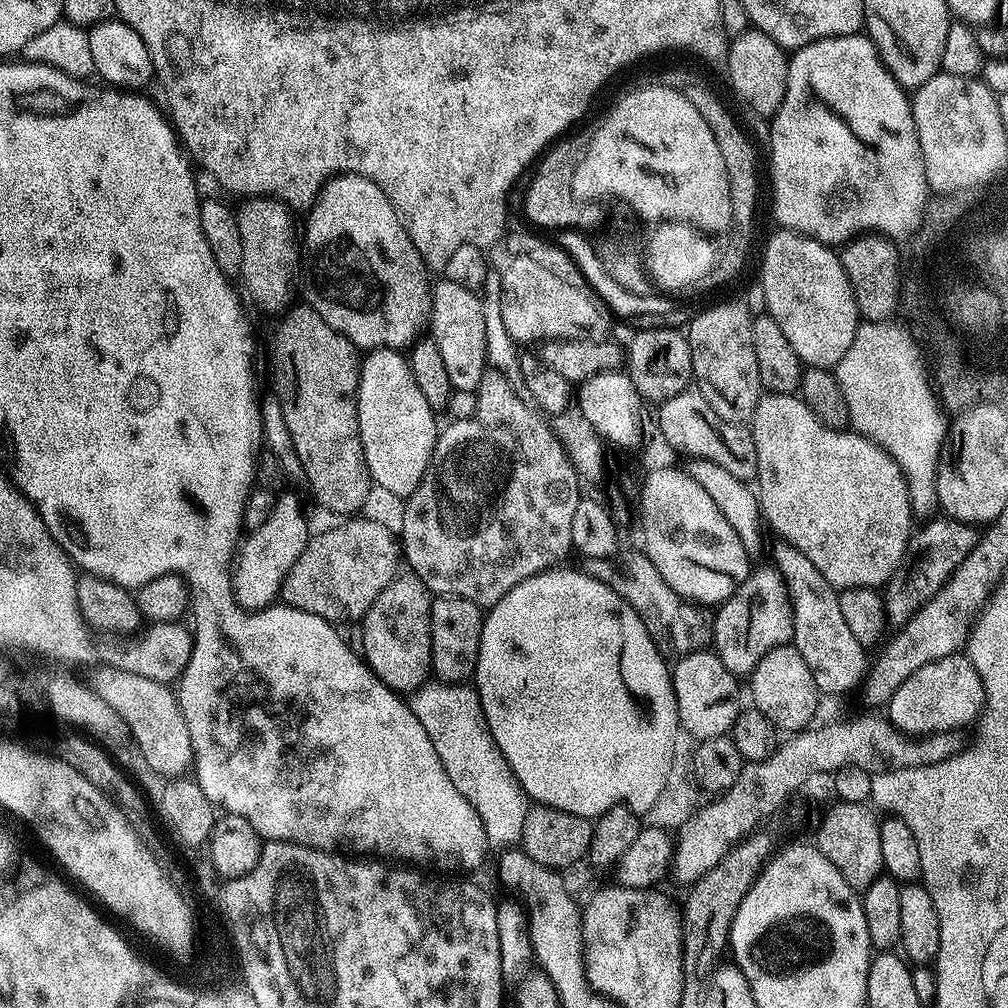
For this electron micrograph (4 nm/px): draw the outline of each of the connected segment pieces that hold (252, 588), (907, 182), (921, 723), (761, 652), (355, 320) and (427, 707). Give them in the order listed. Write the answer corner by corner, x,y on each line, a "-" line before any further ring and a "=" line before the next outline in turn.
292,492
286,493
285,496
277,495
274,510
270,510
270,518
266,518
266,526
258,526
258,530
247,533
246,539
239,545
238,559
234,564
236,603
246,610
269,607
279,597
282,582
286,578
286,574
290,574
290,566
294,566
294,562
298,562
302,550
306,550
309,539
308,520
304,517
304,508
300,505
299,498
=
857,34
855,36
831,36
825,40
815,40
813,44
807,44
804,48
795,49
791,53
788,62
788,81
786,82
786,94
782,98
782,106
777,110
775,116
771,117
770,124
772,124
772,212
776,215
776,220
781,229
790,232
801,232
803,236
814,238
818,242
827,244
829,246
843,246
850,240
855,240
861,234
879,234
888,237
893,242
901,242
907,238
915,237
916,232
920,229
920,223
924,221
926,209
929,207
928,196
930,197
930,189
928,186
928,179
926,178
926,166
922,158
922,146
918,142
918,130
914,126
914,114
912,113
912,102
909,93
890,73
888,68
882,62
882,58
878,54
878,50
874,46
874,42
869,40
867,35
=
967,655
947,656
922,670
914,670
886,705
887,719
897,731
912,738
933,736
936,732
955,732
967,729
967,724
984,711
984,683
=
774,566
767,567
753,567
748,573
746,582
742,582
742,586
738,586
738,590
734,590
731,598
715,609
716,620
714,616
711,621
711,643
714,645
714,651
722,658
726,670
730,670
737,678
747,677
755,671
768,652
782,647
783,644
792,644
794,614
792,613
790,594
786,590
786,584
780,572
=
341,174
325,182
319,194
316,195
316,200
311,208
307,209
307,216
308,221
304,224
304,232
302,228
302,251
298,256
298,292
300,288
301,294
304,295
301,296
303,303
309,304
318,314
318,318
322,318
322,322
326,322
326,326
330,326
338,334
342,334
358,350
407,349
425,331
432,314
432,290
430,279
428,280
430,270
422,262
414,242
410,242
410,234
406,234
390,198
386,198
386,194
382,194
382,190
378,190
378,186
374,186
374,182
370,182
370,178
=
421,683
407,697
414,718
418,718
426,734
430,734
430,742
434,742
434,750
438,750
438,758
442,758
442,766
446,766
446,774
450,774
450,782
454,782
458,794
462,794
462,798
474,806
478,818
482,818
489,845
496,850
519,845
530,797
525,794
514,770
510,770
510,762
506,762
502,750
498,750
498,742
494,742
490,734
480,695
467,683
455,686
431,683

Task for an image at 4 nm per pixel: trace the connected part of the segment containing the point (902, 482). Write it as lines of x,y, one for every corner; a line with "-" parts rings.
796,394
761,395
750,421
750,431
754,450
758,450
755,483
760,484
763,523
769,529
772,527
783,543
802,550
830,586
838,590
883,589
904,563
914,531
914,505
908,495
908,482
893,456
855,430
826,427

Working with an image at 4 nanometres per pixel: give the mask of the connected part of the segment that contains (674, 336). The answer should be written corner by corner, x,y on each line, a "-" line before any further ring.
676,328
642,329
626,344
626,371
641,401
653,400
653,405
659,406
674,398
674,394
682,394
693,383
687,335

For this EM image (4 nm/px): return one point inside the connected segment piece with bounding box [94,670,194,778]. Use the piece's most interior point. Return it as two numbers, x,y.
149,709

